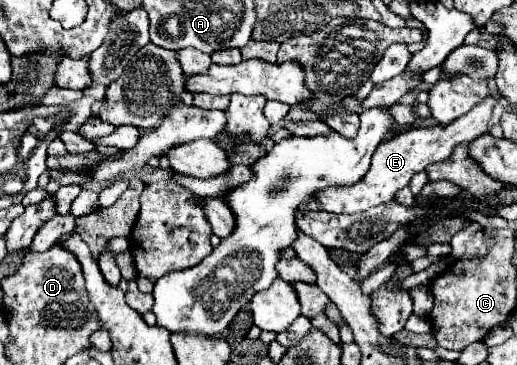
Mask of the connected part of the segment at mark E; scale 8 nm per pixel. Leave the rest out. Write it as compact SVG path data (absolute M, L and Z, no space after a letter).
M488 96L484 102L480 102L476 108L472 108L466 116L460 116L458 120L454 120L448 126L434 126L434 128L412 128L404 134L396 134L392 140L382 142L378 146L378 150L374 152L372 158L372 166L366 172L366 176L348 188L326 188L318 194L318 202L322 204L324 210L332 212L332 214L354 214L354 212L364 212L372 206L390 202L396 192L404 186L410 184L412 176L416 172L422 172L428 164L434 162L442 162L446 160L454 148L462 142L472 142L474 138L478 138L486 128L488 128L488 120L492 114L492 108L498 104L496 98Z

